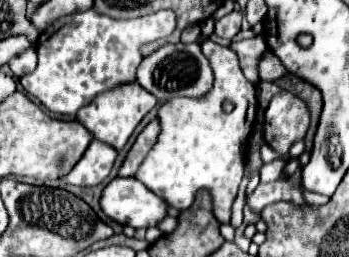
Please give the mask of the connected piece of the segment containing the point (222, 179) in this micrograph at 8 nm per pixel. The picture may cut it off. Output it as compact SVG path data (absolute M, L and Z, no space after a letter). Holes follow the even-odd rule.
M211 39L201 43L203 55L209 59L215 73L213 91L201 99L177 97L163 103L157 111L161 133L157 143L147 153L145 161L135 173L147 189L165 199L167 205L185 211L191 207L199 189L209 189L213 195L213 213L219 223L229 223L231 205L237 197L245 167L247 139L255 121L257 87L241 73L237 55L229 47L221 47ZM231 101L235 107L225 115L223 103Z

